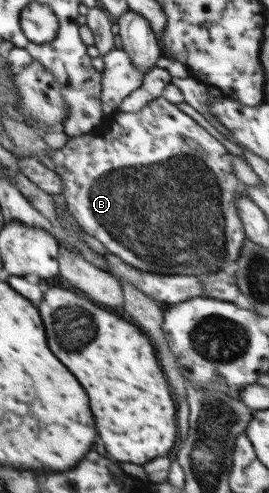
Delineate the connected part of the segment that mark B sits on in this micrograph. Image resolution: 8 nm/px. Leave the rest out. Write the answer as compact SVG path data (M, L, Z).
M161 96L145 105L141 111L125 113L118 111L112 118L107 119L89 133L70 137L67 144L58 151L51 153L57 175L61 178L62 193L66 201L66 209L80 228L90 236L100 241L107 250L122 259L127 265L137 267L141 271L151 271L159 275L203 275L221 269L225 263L233 263L241 254L245 243L246 232L243 222L238 216L235 200L241 196L248 196L246 186L235 176L231 154L215 137L207 133L197 121L187 113L177 109L177 105L169 103Z

